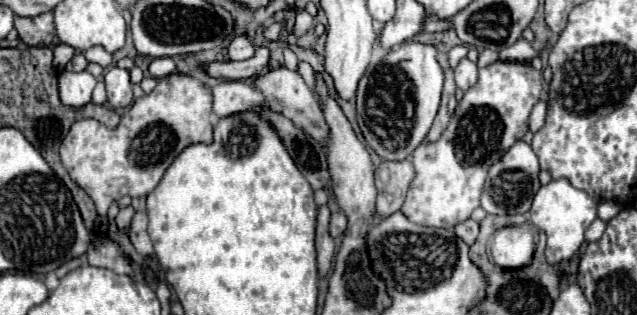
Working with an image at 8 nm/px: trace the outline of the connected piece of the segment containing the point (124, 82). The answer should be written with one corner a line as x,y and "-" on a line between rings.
112,66
106,72
106,92
108,92
108,104
112,108
126,108
132,104
132,82
128,70
122,70
118,66

